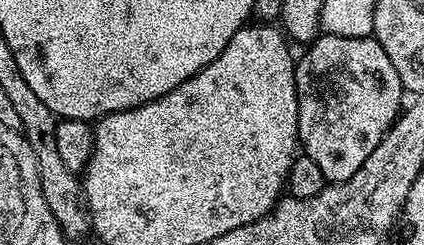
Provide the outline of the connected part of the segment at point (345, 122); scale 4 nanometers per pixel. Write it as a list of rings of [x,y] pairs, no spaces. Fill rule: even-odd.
[[[321,33],[316,41],[311,43],[305,50],[308,51],[301,58],[299,55],[296,62],[299,145],[302,147],[303,153],[308,154],[310,160],[314,160],[314,164],[318,164],[318,169],[322,172],[325,183],[331,184],[342,180],[350,180],[350,176],[354,176],[354,172],[358,172],[358,168],[362,168],[362,164],[366,164],[366,156],[370,156],[370,152],[374,152],[374,148],[378,148],[380,141],[388,135],[392,123],[400,117],[402,113],[400,101],[406,98],[405,88],[400,82],[398,72],[394,72],[394,64],[390,64],[390,56],[386,56],[386,51],[382,49],[382,44],[378,44],[378,40],[374,37],[351,38],[350,36],[334,36],[333,34]]]

